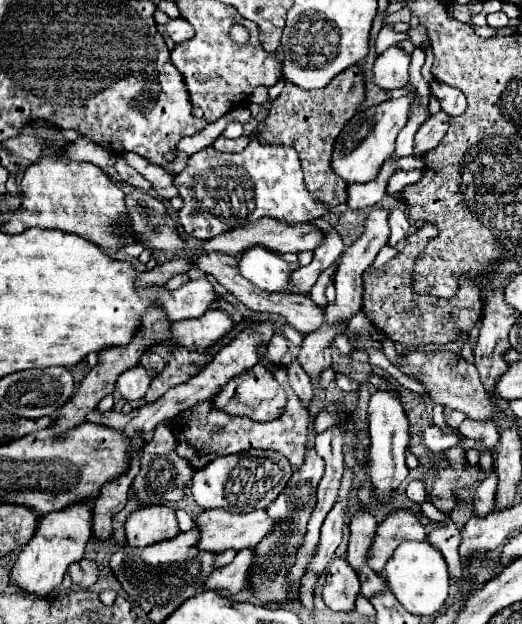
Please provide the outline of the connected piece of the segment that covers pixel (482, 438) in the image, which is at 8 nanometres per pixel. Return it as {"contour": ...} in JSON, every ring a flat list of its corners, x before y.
{"contour":[[465,419,459,425,459,433,463,437,467,437,467,439,473,437,481,451,493,449,497,445,497,441,499,441,499,431,495,429,493,421,471,421,471,419]]}

